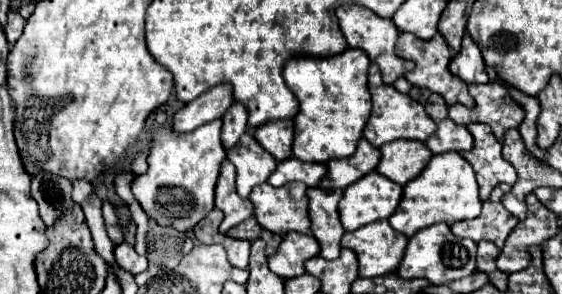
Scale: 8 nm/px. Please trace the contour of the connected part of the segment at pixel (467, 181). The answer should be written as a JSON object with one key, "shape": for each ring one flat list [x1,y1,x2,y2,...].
{"shape":[[441,153,433,155,427,167,403,187,403,197,397,211,389,217,389,225,403,233,405,237,415,235,419,229,429,227,433,223,455,223,473,219,481,213,481,199,477,191,477,181,473,175,473,167,459,153]]}

